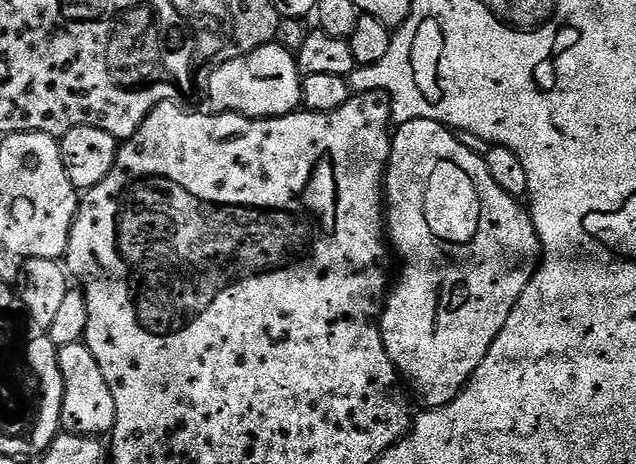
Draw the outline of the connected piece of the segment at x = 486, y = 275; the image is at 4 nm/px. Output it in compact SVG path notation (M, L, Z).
M413 119L409 123L399 125L391 138L391 158L387 160L385 174L385 229L394 252L396 249L403 260L403 270L399 273L399 282L396 285L394 282L393 288L387 294L383 317L379 320L379 330L385 343L385 351L394 363L400 378L406 382L414 396L416 393L424 401L427 409L445 407L466 387L467 380L485 359L493 339L497 339L501 327L505 327L505 319L509 319L517 299L521 299L525 287L531 282L535 270L541 264L539 236L535 224L531 222L530 212L524 206L522 209L519 206L522 204L516 198L505 195L505 191L501 191L501 187L493 183L493 175L489 175L486 160L480 154L478 157L469 146L462 145L455 137L458 136L447 126L429 119Z

